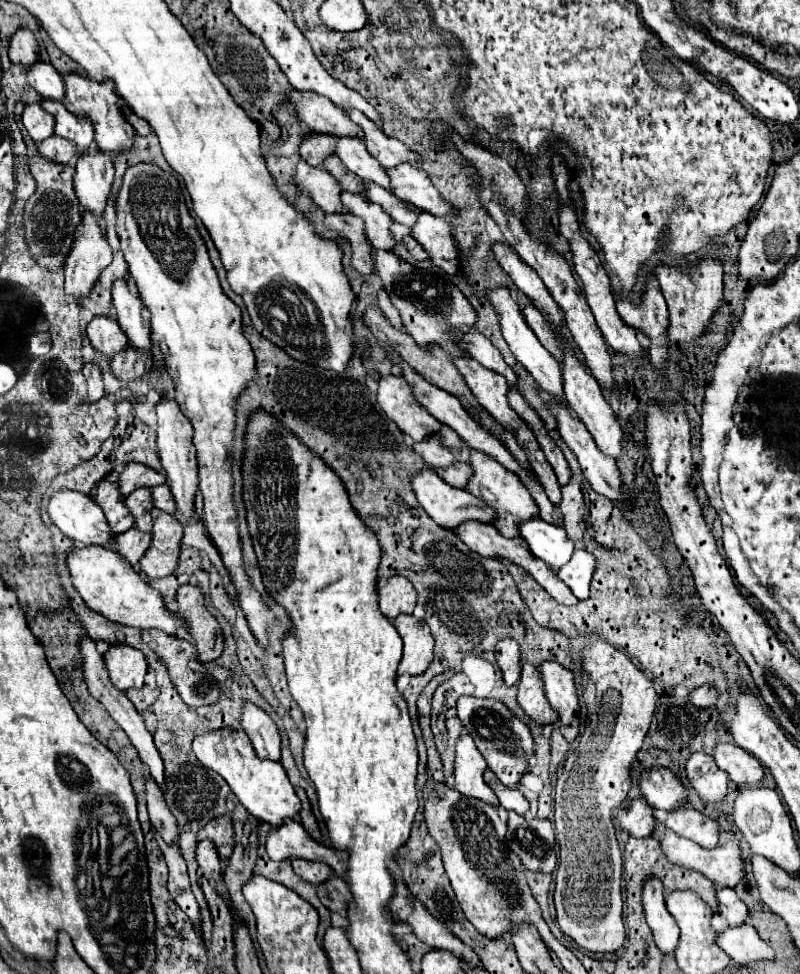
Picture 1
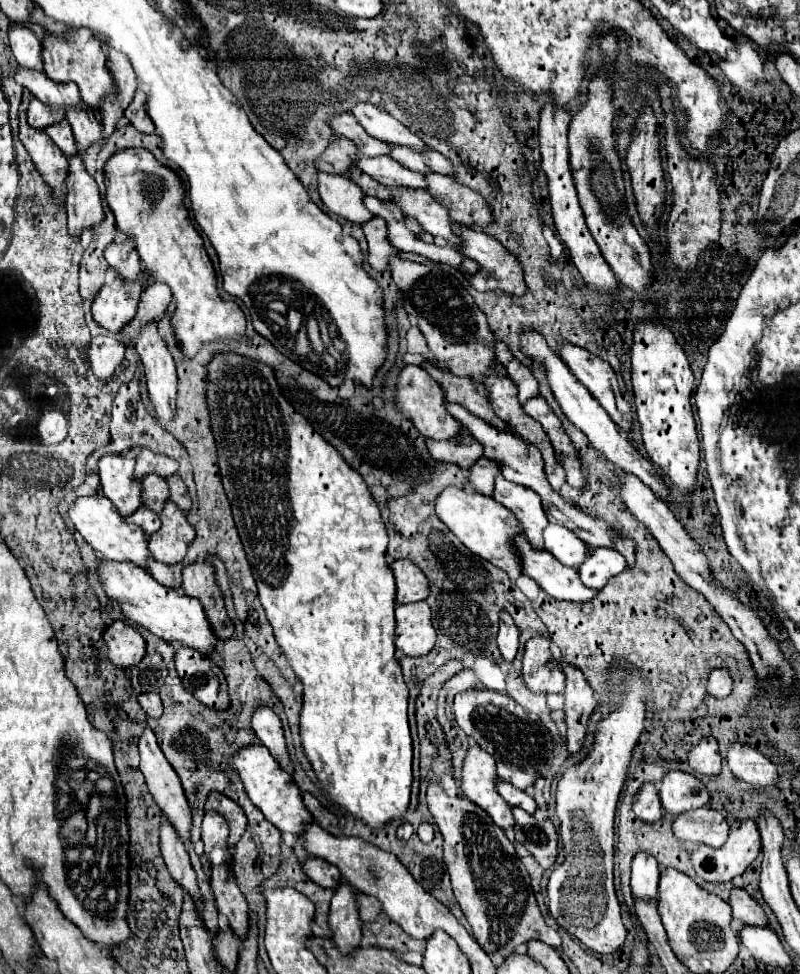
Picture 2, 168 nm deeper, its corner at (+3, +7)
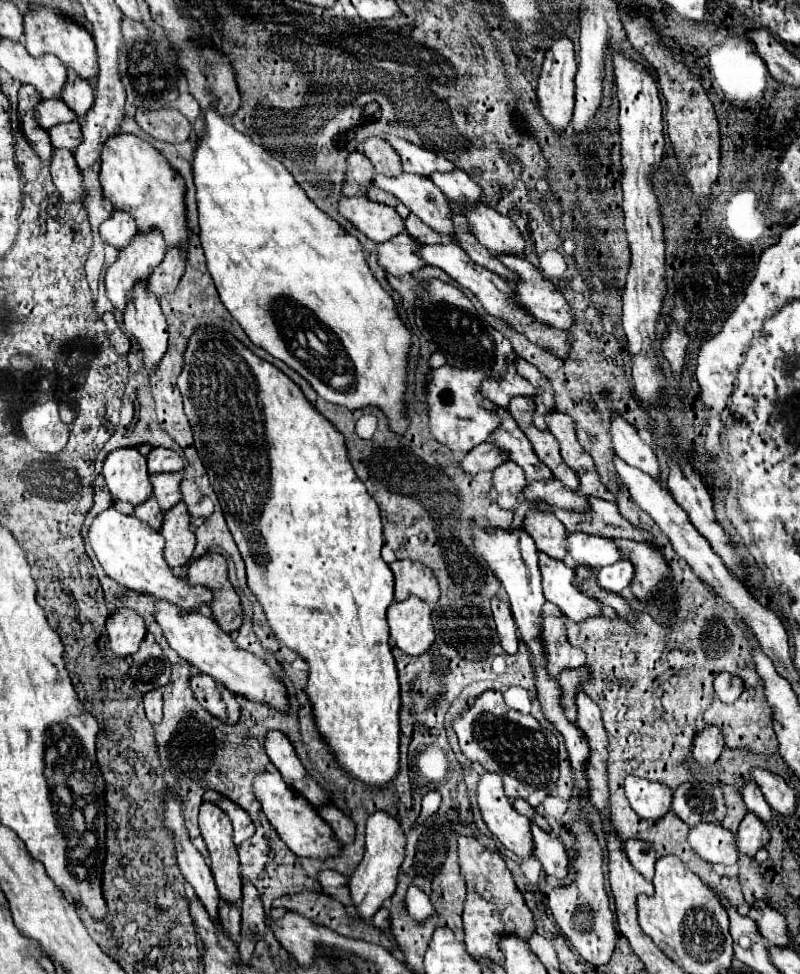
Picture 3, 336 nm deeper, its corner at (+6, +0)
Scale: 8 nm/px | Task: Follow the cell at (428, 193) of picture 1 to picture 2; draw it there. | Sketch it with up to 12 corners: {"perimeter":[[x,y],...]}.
{"perimeter":[[425,174],[429,194],[461,226],[485,230],[493,212],[451,176]]}

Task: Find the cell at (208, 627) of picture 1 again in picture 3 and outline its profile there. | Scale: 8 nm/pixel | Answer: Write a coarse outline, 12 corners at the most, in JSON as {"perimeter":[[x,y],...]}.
{"perimeter":[[220,553],[188,565],[190,585],[212,593],[208,609],[222,631],[240,629],[242,609]]}

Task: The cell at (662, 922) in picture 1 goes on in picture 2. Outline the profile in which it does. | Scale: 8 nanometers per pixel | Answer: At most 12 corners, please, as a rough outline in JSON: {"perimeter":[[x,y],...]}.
{"perimeter":[[645,852],[631,862],[635,898],[657,896],[659,866]]}

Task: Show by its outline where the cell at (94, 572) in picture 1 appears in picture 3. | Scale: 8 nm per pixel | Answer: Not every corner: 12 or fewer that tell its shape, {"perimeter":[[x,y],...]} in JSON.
{"perimeter":[[154,603],[168,645],[250,701],[288,709],[286,689],[212,617]]}

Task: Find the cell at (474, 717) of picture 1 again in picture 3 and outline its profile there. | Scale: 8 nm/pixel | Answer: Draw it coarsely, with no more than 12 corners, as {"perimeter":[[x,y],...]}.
{"perimeter":[[484,691],[452,721],[462,753],[510,799],[540,805],[558,737]]}

